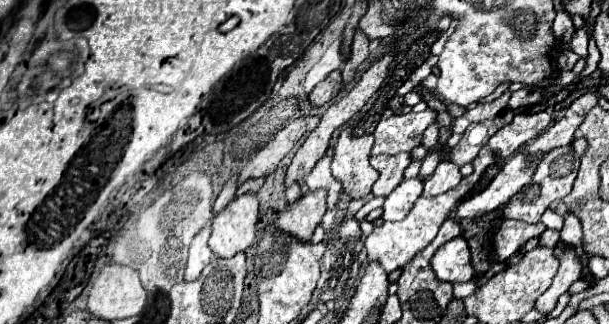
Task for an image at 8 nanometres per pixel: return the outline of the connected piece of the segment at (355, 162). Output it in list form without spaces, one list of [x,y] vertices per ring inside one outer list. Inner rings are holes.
[[[354,123],[340,133],[340,139],[334,147],[332,173],[342,183],[346,195],[360,199],[372,191],[372,185],[378,179],[378,171],[368,163],[374,143],[372,135],[356,137],[352,135],[352,129]]]

